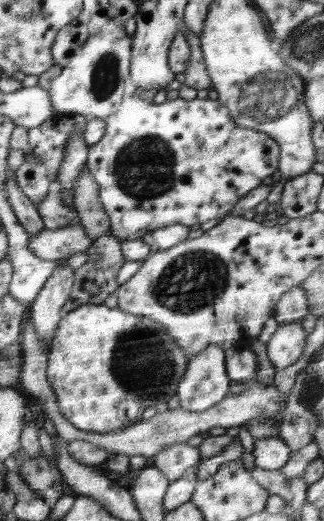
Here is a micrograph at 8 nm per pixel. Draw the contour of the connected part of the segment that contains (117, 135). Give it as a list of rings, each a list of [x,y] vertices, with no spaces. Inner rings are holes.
[[[108,20],[107,24],[104,24],[103,28],[100,29],[100,32],[92,33],[92,36],[89,36],[88,40],[84,41],[84,45],[80,47],[79,52],[72,56],[68,64],[62,67],[60,75],[53,79],[49,89],[56,114],[79,114],[96,117],[105,121],[106,130],[104,137],[97,144],[89,147],[86,164],[90,174],[99,184],[99,197],[106,214],[109,216],[110,232],[119,241],[142,239],[144,234],[147,234],[150,230],[162,229],[163,226],[182,223],[190,227],[193,224],[202,225],[207,220],[225,217],[240,198],[260,186],[266,176],[274,175],[274,172],[278,172],[278,160],[280,158],[280,147],[274,141],[274,138],[271,138],[270,135],[265,134],[263,131],[255,131],[254,129],[240,126],[231,118],[227,107],[218,100],[212,100],[209,97],[205,99],[196,97],[192,100],[184,100],[178,97],[174,100],[167,99],[164,103],[157,104],[150,100],[150,97],[146,97],[145,93],[141,92],[141,89],[136,89],[133,84],[131,76],[132,44],[134,44],[134,39],[130,38],[128,33],[126,33],[124,24]]]

